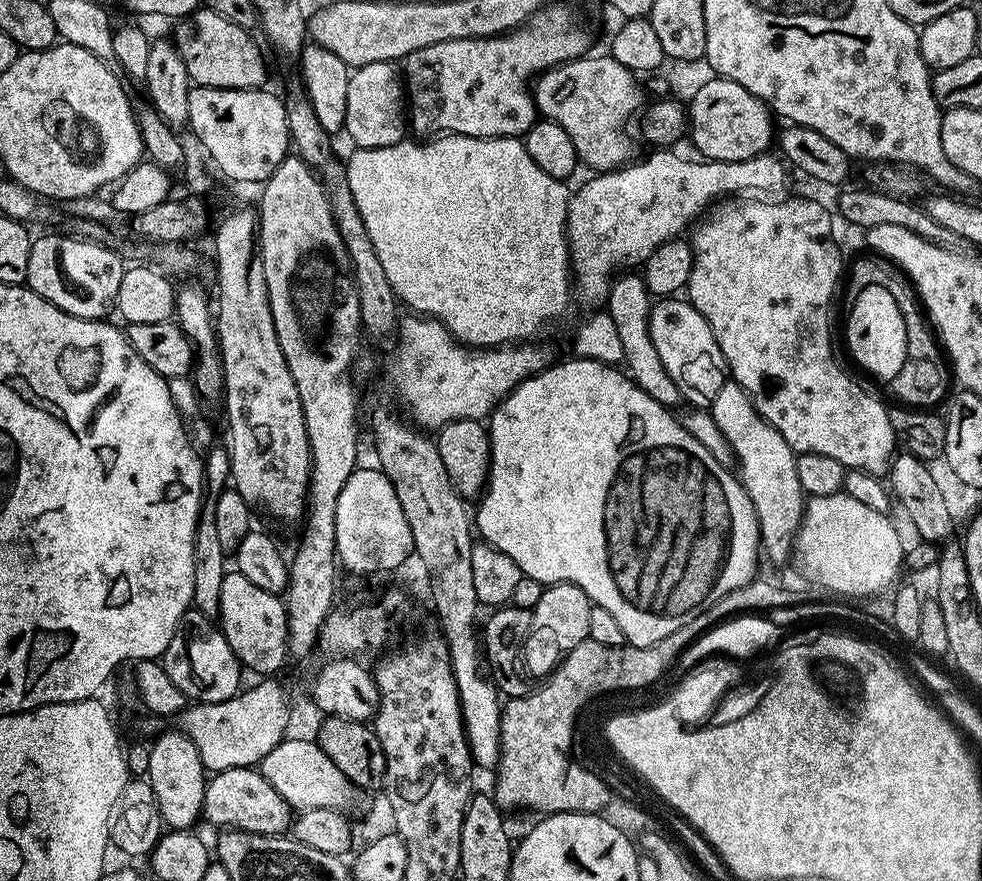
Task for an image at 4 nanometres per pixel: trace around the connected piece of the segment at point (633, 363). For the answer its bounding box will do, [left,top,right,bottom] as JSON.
[606,274,682,410]

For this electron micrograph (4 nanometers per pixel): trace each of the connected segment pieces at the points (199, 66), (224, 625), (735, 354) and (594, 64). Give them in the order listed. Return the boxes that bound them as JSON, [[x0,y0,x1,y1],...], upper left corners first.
[[174,6,268,88],[218,570,289,678],[686,198,898,474],[534,54,644,173]]

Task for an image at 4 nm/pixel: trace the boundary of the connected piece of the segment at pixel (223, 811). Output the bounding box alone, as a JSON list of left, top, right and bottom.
[203,768,294,836]

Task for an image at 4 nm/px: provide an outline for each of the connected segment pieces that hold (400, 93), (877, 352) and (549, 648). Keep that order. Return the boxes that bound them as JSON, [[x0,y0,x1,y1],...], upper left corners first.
[[345,61,408,148],[848,282,906,382],[522,584,592,678]]

